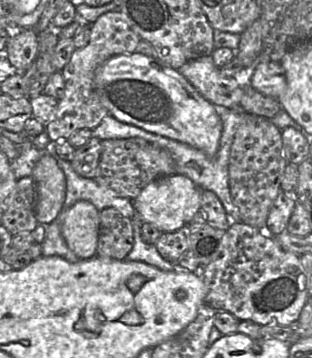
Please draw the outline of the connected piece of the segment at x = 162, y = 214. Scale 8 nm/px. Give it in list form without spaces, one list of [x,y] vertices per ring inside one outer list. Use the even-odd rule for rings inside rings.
[[[174,174],[156,179],[147,184],[133,199],[136,215],[161,232],[187,230],[187,225],[200,209],[201,190],[187,176]]]

